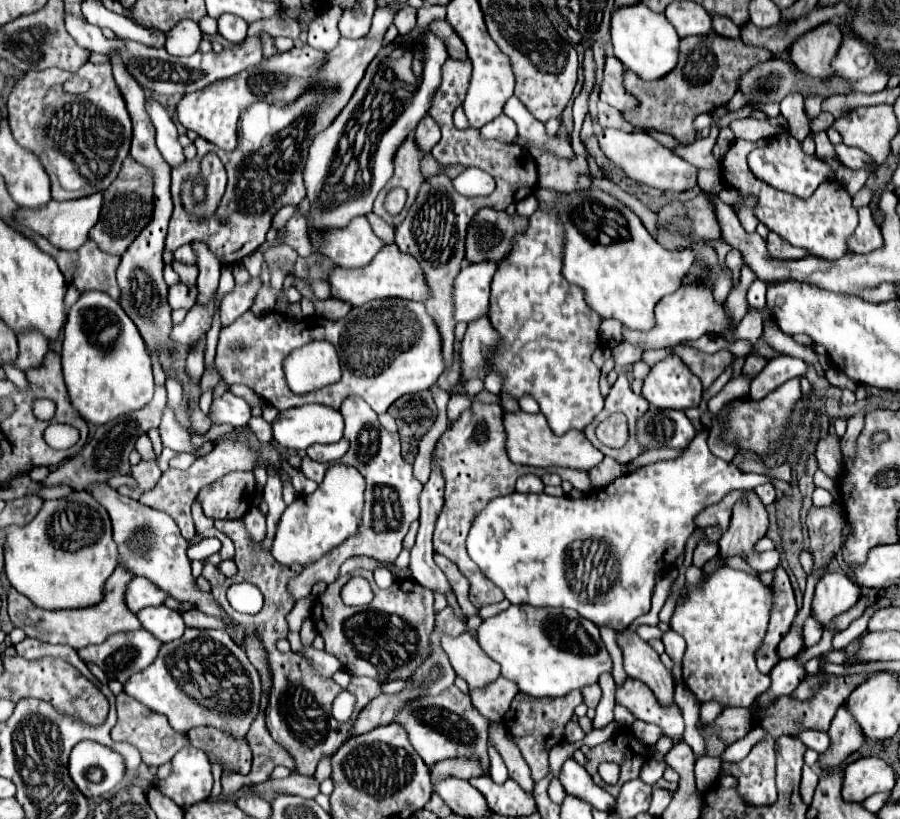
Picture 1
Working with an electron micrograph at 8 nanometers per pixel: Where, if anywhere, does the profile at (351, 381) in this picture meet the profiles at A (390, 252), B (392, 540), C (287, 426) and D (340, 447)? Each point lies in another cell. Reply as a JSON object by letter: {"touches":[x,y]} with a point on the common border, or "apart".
{"A":{"touches":[390,297]},"B":{"touches":[362,399]},"C":{"touches":[311,403]},"D":"apart"}

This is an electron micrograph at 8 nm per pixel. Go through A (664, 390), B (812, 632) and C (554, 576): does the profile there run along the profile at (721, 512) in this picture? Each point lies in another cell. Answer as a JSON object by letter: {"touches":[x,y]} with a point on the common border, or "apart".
{"A":"apart","B":"apart","C":{"touches":[710,505]}}

